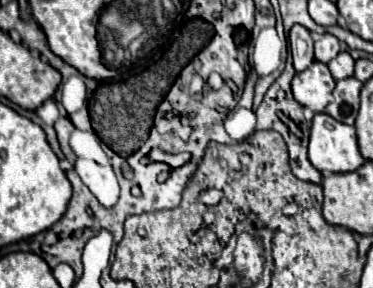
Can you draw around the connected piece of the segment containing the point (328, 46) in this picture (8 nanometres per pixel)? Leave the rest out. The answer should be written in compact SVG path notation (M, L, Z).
M322 34L320 40L316 40L314 44L314 54L318 62L330 62L332 58L336 58L336 54L342 50L342 44L338 38L334 38L332 34Z

